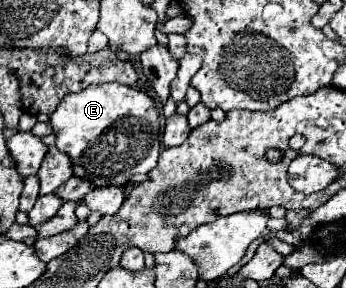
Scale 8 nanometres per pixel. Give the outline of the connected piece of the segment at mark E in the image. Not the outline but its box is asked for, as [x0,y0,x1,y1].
[49,84,161,186]

